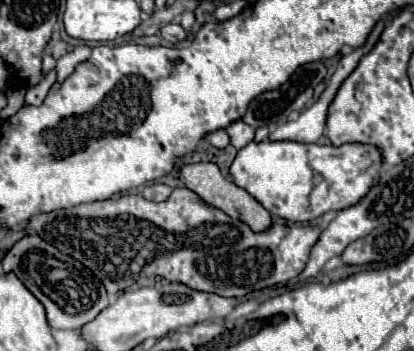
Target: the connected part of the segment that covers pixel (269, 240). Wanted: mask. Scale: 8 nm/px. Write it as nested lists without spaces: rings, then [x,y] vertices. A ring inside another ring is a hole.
[[[176,187],[176,189],[172,191],[172,195],[170,195],[164,203],[148,201],[148,199],[144,199],[142,195],[122,195],[122,197],[118,197],[118,199],[82,203],[82,205],[76,205],[76,207],[70,207],[70,209],[58,209],[58,211],[50,211],[50,213],[38,213],[38,215],[32,215],[32,217],[30,217],[30,221],[26,223],[24,231],[26,231],[26,233],[36,233],[36,235],[40,235],[44,241],[48,241],[50,245],[54,245],[60,253],[70,255],[70,257],[74,257],[76,261],[80,261],[84,267],[88,267],[88,269],[102,281],[102,285],[106,287],[106,291],[112,293],[112,295],[128,289],[130,285],[134,285],[134,281],[140,279],[142,273],[144,273],[146,277],[158,275],[158,277],[164,277],[164,279],[168,279],[168,281],[184,283],[184,285],[188,285],[188,287],[194,287],[196,291],[214,291],[214,293],[218,293],[218,295],[222,295],[222,297],[244,297],[244,295],[248,295],[250,291],[274,287],[274,285],[280,285],[280,283],[286,283],[286,281],[298,277],[298,275],[302,273],[304,265],[306,265],[310,247],[318,241],[318,235],[320,235],[320,229],[318,229],[318,227],[302,227],[302,225],[294,225],[294,223],[272,223],[266,231],[256,233],[256,231],[252,231],[246,223],[228,217],[224,211],[220,211],[220,209],[204,203],[198,195],[194,195],[192,191],[182,189],[182,187]]]

